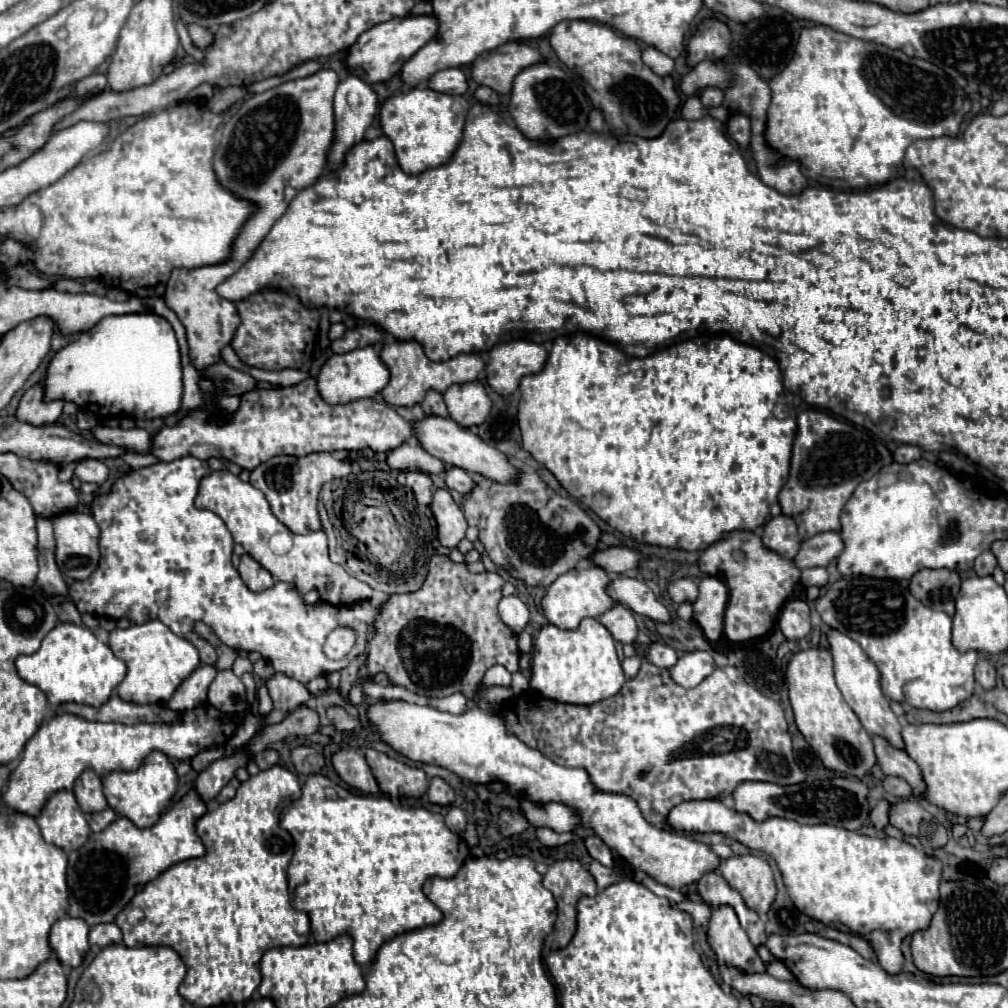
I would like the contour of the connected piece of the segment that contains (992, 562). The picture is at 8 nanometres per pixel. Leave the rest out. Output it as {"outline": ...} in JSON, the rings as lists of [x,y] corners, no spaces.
{"outline":[[[984,551],[976,557],[976,563],[974,563],[974,573],[976,575],[992,575],[996,567],[996,557],[992,551]]]}

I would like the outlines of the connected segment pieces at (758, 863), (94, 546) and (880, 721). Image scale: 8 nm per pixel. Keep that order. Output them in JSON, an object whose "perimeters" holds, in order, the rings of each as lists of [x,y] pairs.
{"perimeters":[[[[738,855],[724,859],[718,873],[742,895],[748,909],[756,911],[758,915],[768,913],[776,897],[776,883],[770,865],[762,857]]],[[[70,511],[64,515],[58,515],[54,519],[54,539],[56,539],[56,563],[60,571],[68,579],[88,579],[90,573],[98,567],[100,551],[98,551],[98,537],[100,527],[88,513]]],[[[830,631],[828,635],[830,641],[830,653],[834,657],[834,673],[836,673],[836,685],[842,691],[846,703],[854,709],[854,713],[858,715],[860,723],[864,725],[864,729],[870,735],[880,735],[884,737],[892,747],[896,749],[904,749],[904,741],[902,741],[902,725],[900,719],[892,713],[888,699],[882,695],[880,689],[880,673],[876,669],[876,665],[864,655],[862,647],[858,647],[858,643],[854,643],[848,635],[842,635],[840,631]]]]}

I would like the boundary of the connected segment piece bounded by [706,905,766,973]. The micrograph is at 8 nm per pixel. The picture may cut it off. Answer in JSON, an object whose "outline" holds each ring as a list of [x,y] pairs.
{"outline":[[[720,905],[710,911],[706,935],[706,941],[720,963],[742,969],[744,973],[766,971],[766,965],[762,963],[754,947],[750,947],[746,931],[740,927],[738,917],[730,905]]]}

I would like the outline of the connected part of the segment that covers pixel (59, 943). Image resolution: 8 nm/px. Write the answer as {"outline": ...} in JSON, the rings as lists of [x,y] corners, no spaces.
{"outline":[[[64,917],[54,923],[50,931],[50,945],[58,959],[68,967],[78,967],[88,951],[90,925],[78,917]]]}

